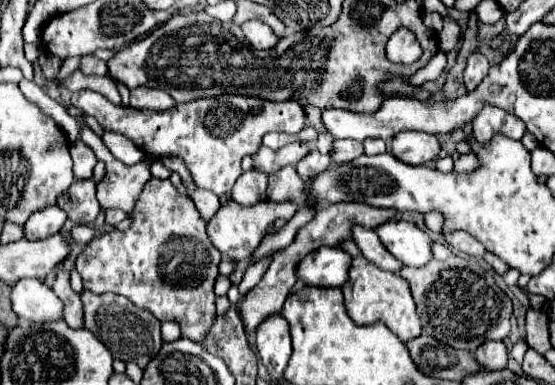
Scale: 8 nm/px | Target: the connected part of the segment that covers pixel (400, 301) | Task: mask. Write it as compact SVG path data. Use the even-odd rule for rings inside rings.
M357 256L351 264L351 276L341 290L345 294L347 312L355 324L361 326L383 322L391 332L395 332L401 338L401 342L409 342L421 334L421 322L417 316L415 300L411 296L407 280L403 280L399 274L385 272L379 266L365 260L363 256Z

